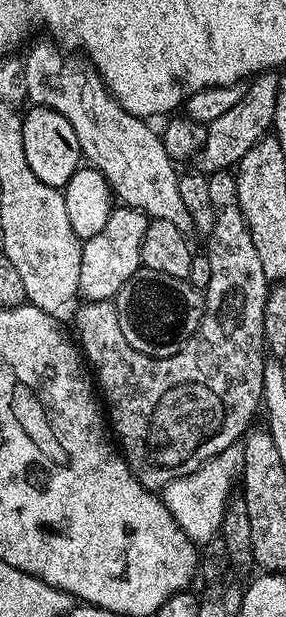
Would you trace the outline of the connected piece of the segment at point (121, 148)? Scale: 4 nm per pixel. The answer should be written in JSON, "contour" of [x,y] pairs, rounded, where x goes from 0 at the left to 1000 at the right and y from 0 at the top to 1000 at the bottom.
{"contour":[[[161,68],[101,78],[77,91],[94,160],[126,173],[178,173],[255,203],[290,258],[364,284],[420,331],[500,342],[517,357],[591,358],[664,382],[682,374],[675,352],[633,319],[629,279],[577,248],[559,214],[406,164],[301,89]]]}

